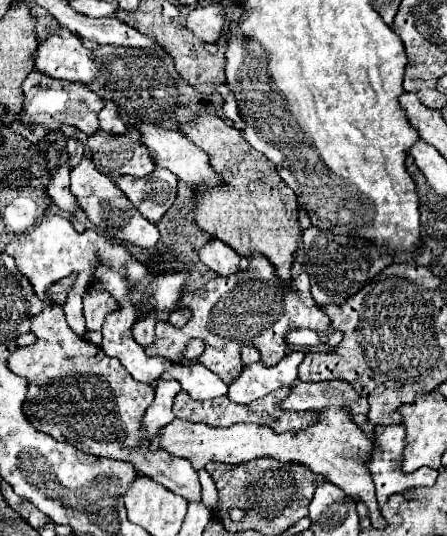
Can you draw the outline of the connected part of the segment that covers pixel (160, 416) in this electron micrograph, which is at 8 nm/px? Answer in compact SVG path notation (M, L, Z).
M159 380L157 382L157 392L153 404L147 408L147 412L141 418L141 428L143 428L143 438L153 440L157 430L169 422L175 420L175 414L171 410L175 394L181 390L181 384L175 380Z

